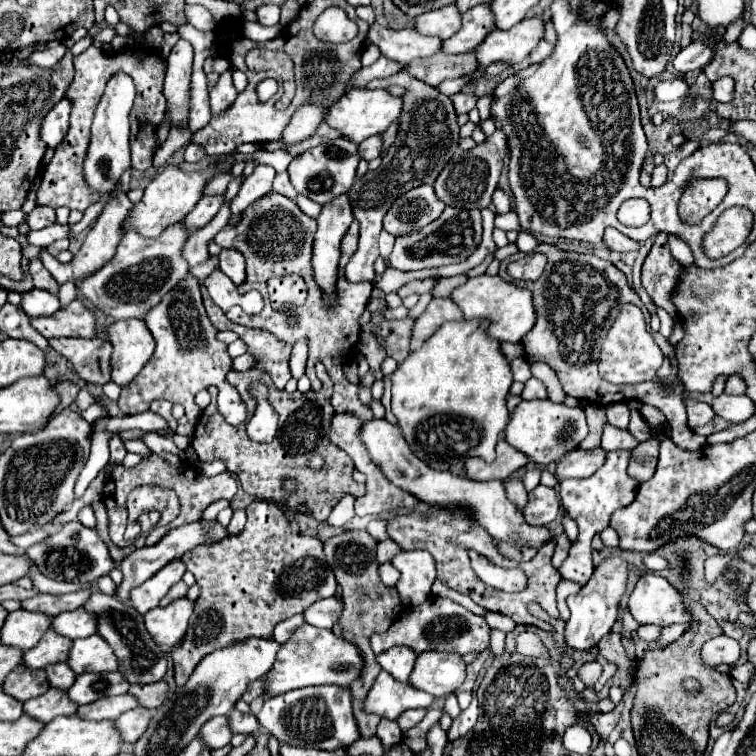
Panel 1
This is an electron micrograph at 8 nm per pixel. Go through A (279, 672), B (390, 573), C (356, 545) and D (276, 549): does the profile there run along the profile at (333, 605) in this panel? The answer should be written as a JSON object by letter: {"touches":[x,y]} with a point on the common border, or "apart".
{"A":{"touches":[318,626]},"B":"apart","C":{"touches":[342,610]},"D":{"touches":[317,601]}}

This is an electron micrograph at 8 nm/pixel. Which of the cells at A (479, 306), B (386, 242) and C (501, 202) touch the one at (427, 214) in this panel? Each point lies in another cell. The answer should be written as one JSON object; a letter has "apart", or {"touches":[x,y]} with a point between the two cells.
{"A":"apart","B":{"touches":[389,232]},"C":"apart"}

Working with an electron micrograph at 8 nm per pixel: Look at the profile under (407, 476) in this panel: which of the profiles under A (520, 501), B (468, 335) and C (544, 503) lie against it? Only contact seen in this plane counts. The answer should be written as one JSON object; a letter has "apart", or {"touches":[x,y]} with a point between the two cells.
{"A":{"touches":[510,500]},"B":{"touches":[409,445]},"C":{"touches":[530,524]}}

